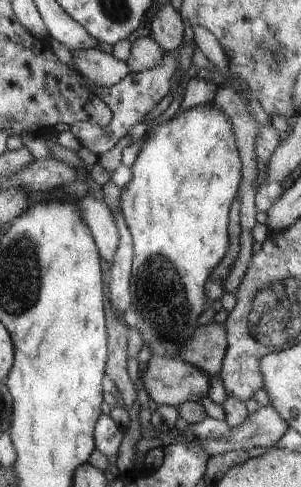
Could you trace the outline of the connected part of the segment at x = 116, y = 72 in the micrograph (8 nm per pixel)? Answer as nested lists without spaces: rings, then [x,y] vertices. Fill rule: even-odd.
[[[97,47],[71,51],[72,66],[81,76],[93,82],[97,87],[111,87],[130,72],[127,62]]]

